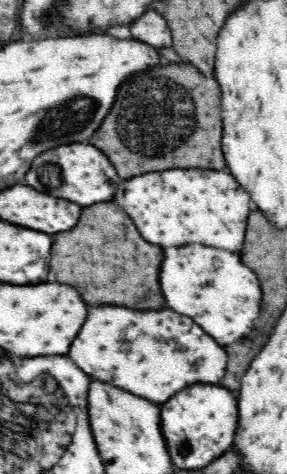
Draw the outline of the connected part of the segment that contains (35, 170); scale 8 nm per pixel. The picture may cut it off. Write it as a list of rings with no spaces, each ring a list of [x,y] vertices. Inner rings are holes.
[[[70,144],[70,146],[54,148],[34,158],[34,164],[26,174],[26,184],[36,188],[38,192],[56,198],[66,198],[80,206],[90,206],[92,202],[112,200],[114,192],[118,190],[118,184],[122,184],[122,178],[116,174],[108,156],[98,148],[86,144]]]

